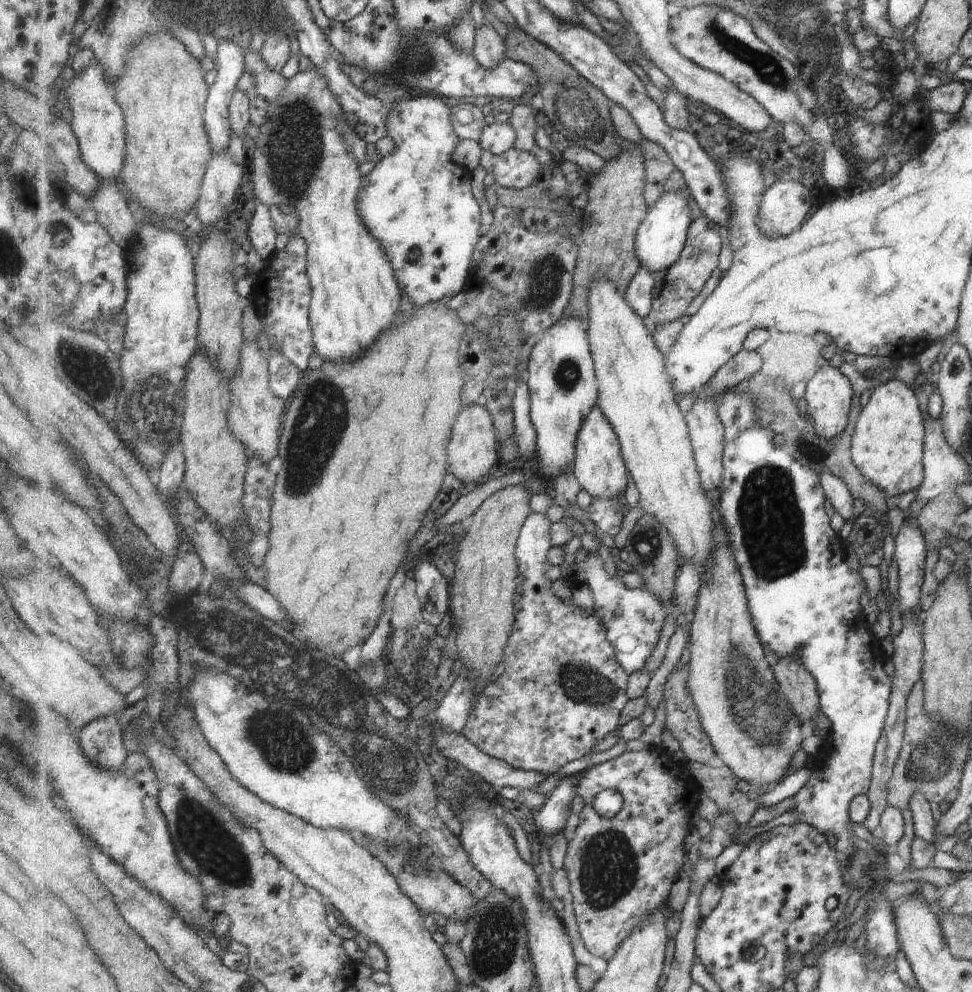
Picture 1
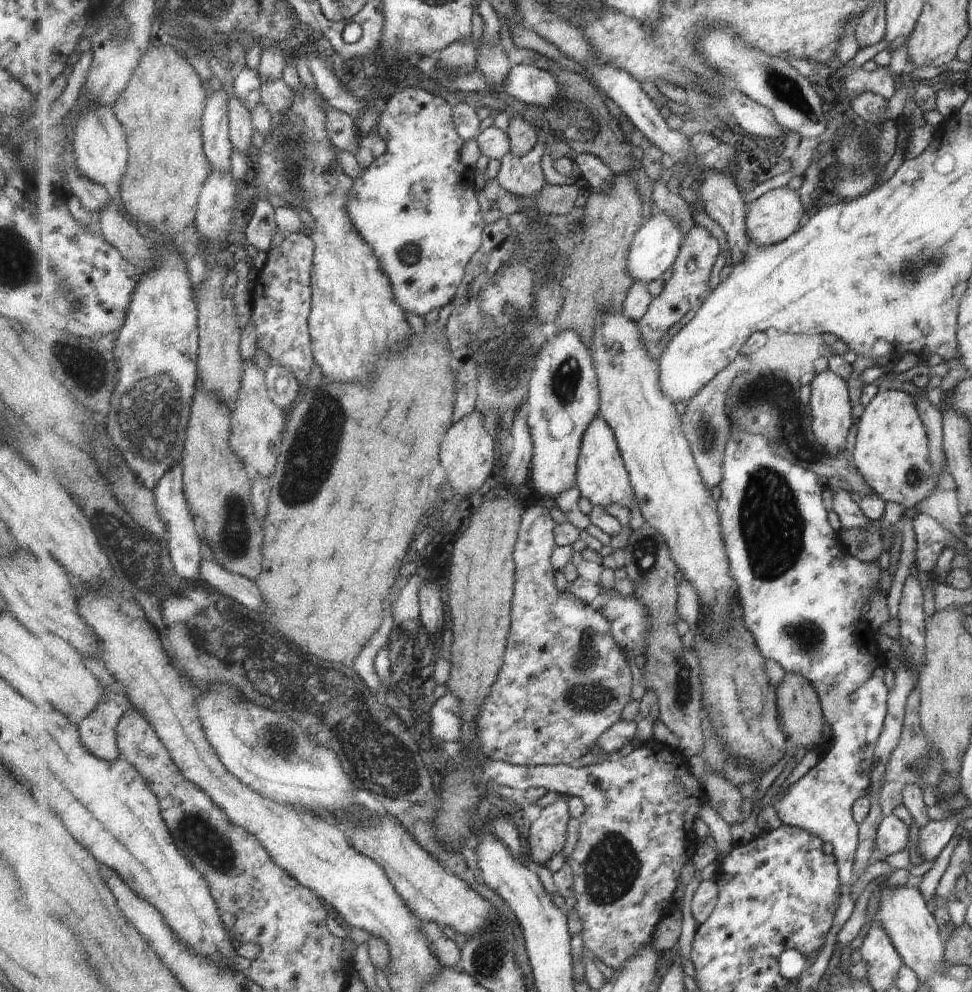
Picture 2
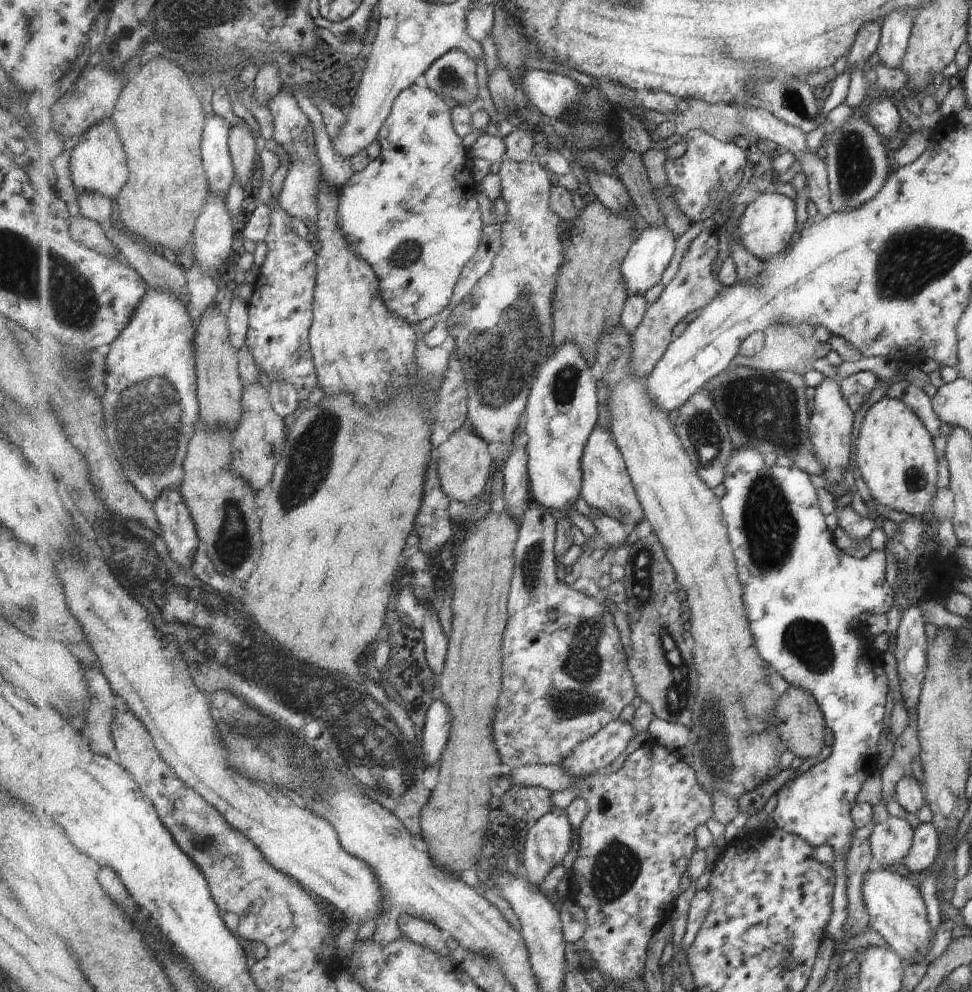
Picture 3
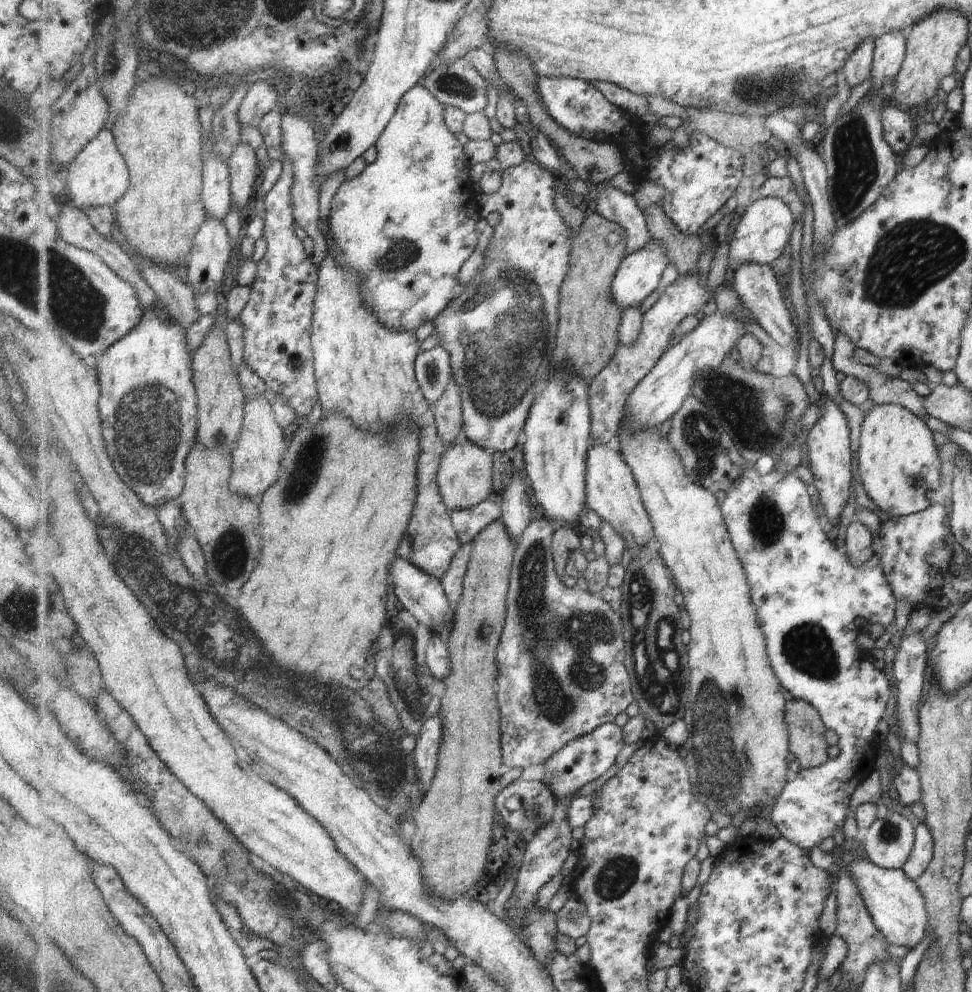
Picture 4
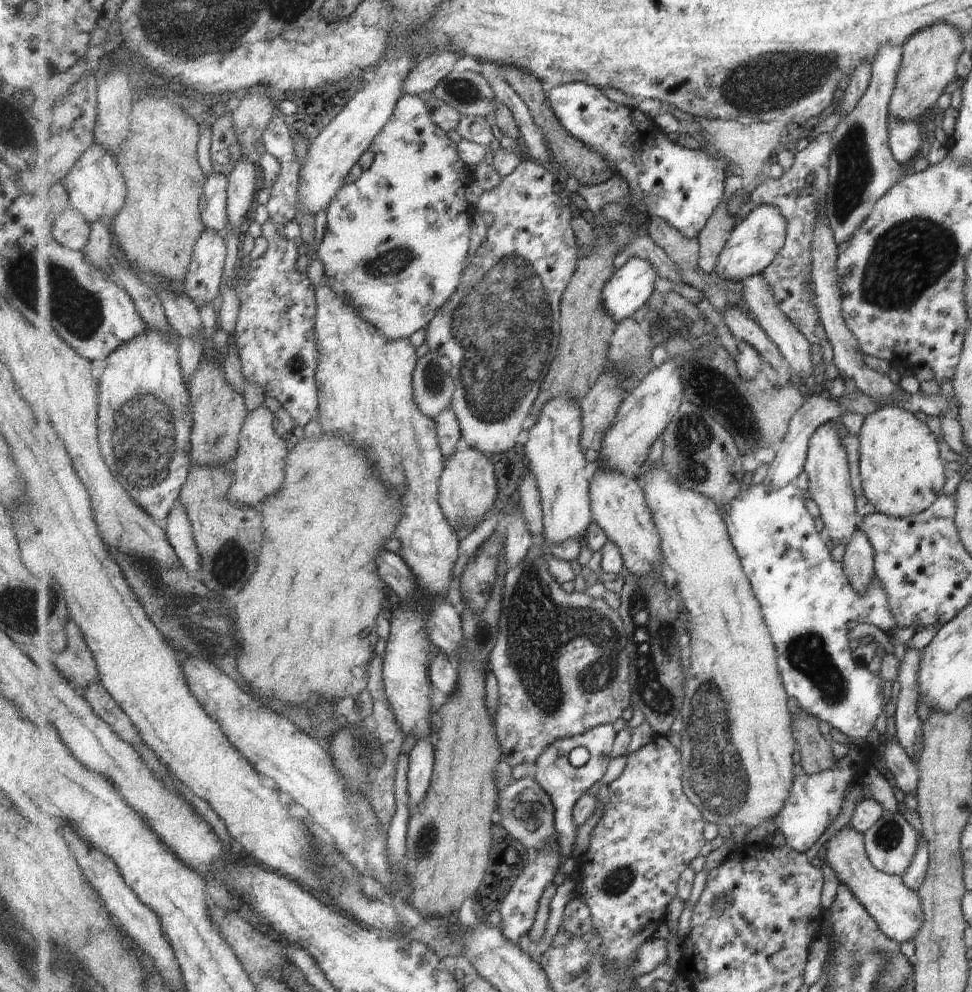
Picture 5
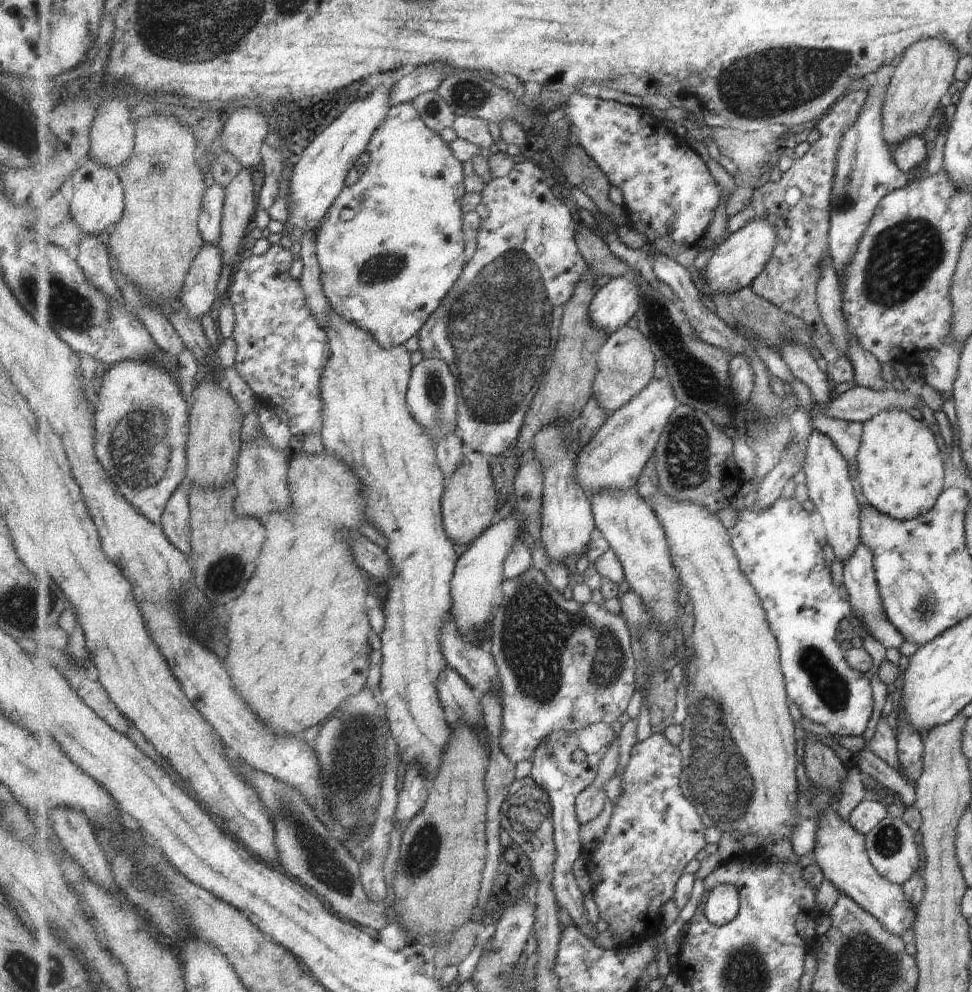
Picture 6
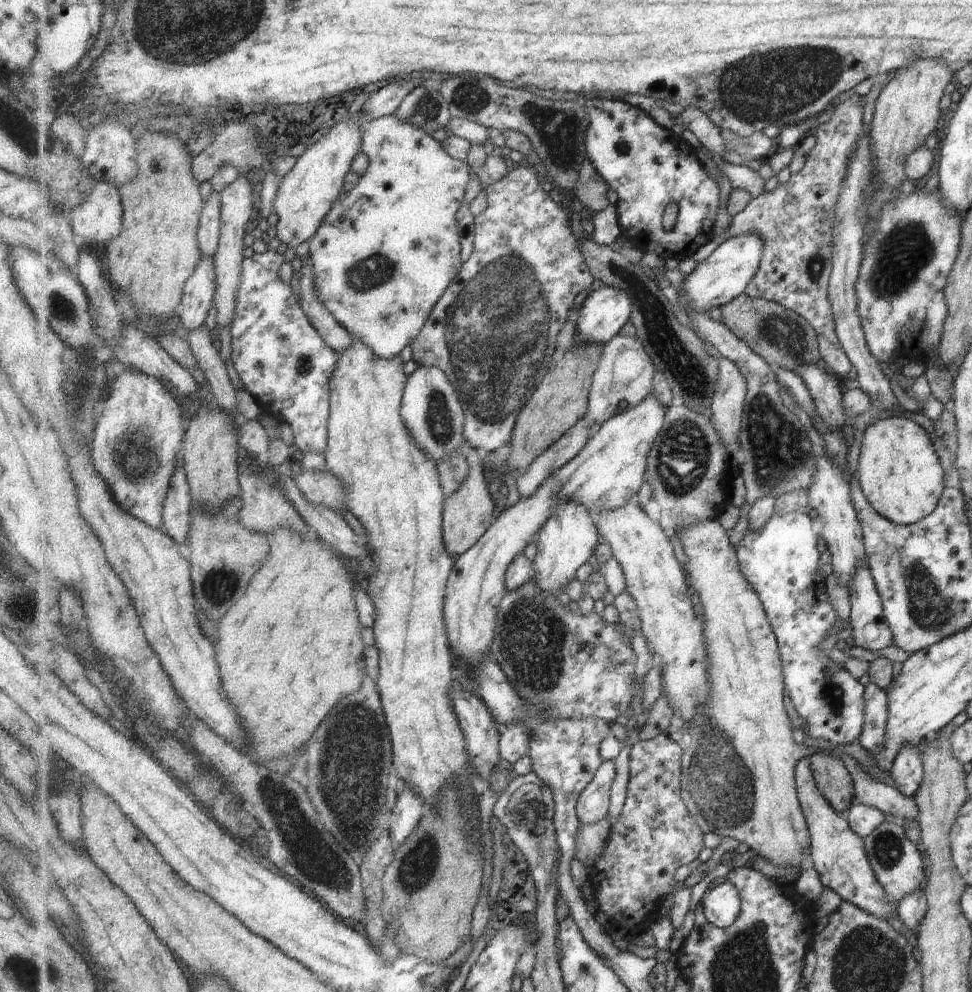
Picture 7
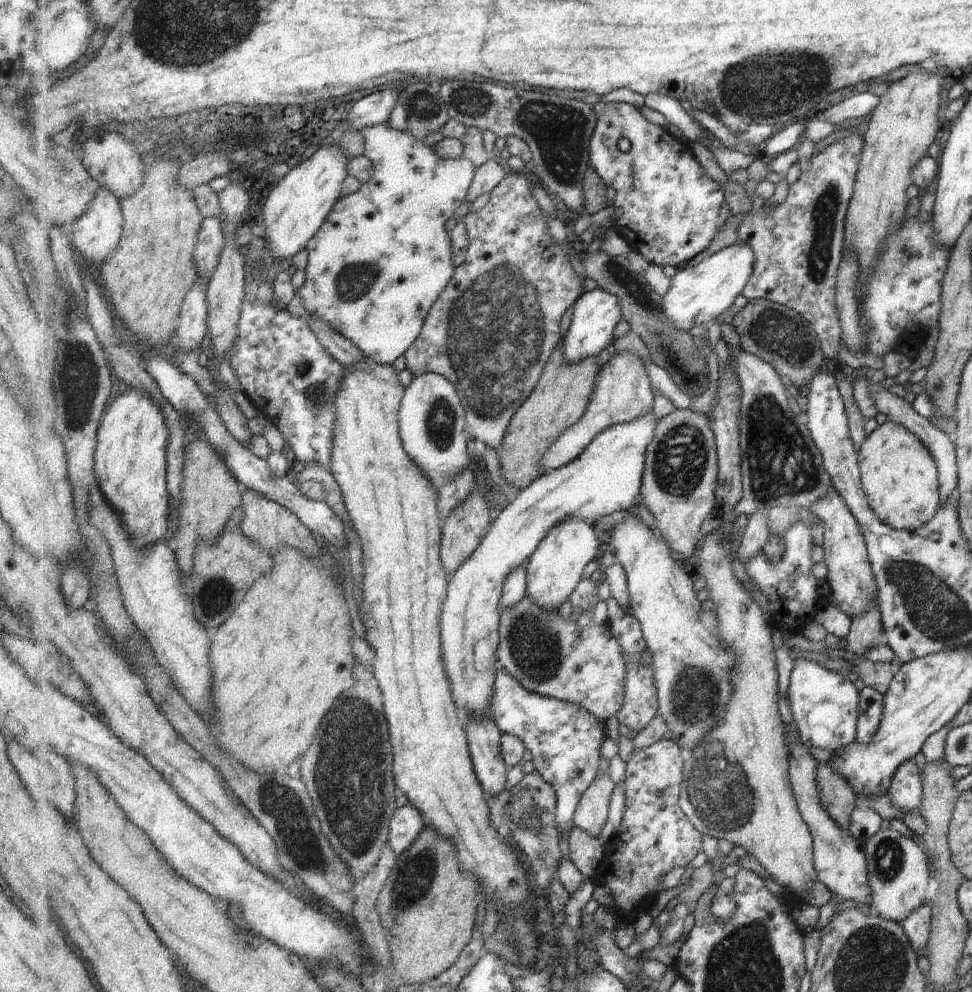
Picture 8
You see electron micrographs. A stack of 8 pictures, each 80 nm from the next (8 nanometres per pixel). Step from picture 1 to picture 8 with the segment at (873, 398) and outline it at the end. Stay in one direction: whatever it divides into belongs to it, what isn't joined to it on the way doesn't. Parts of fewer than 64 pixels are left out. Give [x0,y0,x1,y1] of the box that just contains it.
[856,421,939,530]

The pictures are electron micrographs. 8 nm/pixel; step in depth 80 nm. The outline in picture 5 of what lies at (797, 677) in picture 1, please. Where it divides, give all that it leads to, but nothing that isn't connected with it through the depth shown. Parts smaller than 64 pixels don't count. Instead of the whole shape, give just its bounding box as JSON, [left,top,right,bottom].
[793,710,836,776]

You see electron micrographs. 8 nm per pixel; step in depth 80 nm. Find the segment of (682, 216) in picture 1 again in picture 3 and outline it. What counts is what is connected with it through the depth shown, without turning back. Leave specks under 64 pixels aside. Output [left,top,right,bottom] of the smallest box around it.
[622,224,677,295]

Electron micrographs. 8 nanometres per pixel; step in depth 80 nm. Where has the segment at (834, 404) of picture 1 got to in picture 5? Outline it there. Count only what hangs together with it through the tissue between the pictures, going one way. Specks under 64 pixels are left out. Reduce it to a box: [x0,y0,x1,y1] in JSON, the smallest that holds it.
[804,421,855,546]

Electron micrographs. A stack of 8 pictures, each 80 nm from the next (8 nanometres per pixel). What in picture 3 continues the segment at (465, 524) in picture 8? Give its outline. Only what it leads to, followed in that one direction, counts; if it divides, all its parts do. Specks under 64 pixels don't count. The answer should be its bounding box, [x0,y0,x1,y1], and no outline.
[438,420,496,505]

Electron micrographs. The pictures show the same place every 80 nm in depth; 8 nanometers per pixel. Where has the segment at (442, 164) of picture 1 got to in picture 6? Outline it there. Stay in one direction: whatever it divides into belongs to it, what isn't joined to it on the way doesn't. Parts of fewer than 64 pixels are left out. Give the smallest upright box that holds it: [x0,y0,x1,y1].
[317,102,468,348]

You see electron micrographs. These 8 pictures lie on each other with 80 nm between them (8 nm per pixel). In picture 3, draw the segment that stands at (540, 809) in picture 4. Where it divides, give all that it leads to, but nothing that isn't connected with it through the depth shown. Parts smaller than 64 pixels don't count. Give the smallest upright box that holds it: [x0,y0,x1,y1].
[499,786,554,824]

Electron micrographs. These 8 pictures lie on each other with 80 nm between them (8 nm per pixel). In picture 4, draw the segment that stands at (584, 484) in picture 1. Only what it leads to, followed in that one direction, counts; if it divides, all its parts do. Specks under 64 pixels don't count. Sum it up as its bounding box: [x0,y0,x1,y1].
[587,442,655,558]

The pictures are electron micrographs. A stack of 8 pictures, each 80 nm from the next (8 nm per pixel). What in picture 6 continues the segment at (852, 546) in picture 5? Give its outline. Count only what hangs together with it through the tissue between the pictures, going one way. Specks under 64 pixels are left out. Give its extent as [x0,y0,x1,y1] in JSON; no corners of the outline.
[842,545,904,648]

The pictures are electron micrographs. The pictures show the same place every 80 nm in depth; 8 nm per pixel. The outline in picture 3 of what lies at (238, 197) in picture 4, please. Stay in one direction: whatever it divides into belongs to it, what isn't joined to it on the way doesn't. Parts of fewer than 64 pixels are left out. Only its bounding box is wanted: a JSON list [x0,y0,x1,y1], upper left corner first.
[229,122,259,193]

